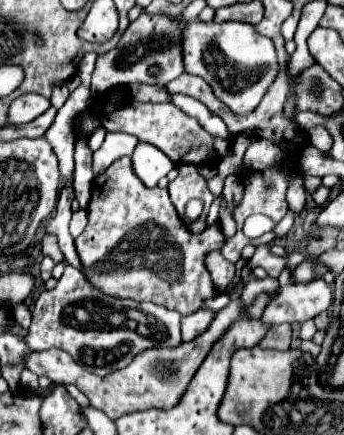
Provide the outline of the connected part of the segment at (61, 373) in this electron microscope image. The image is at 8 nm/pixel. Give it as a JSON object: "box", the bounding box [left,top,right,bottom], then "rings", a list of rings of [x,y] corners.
{"box":[25,291,241,419],"rings":[[[233,291],[229,305],[215,313],[211,327],[207,327],[207,331],[203,331],[203,335],[199,335],[191,341],[183,341],[181,347],[173,347],[173,349],[159,347],[159,349],[141,351],[139,355],[135,355],[135,359],[123,371],[115,371],[107,377],[91,375],[85,367],[79,367],[79,363],[75,363],[75,359],[71,359],[71,355],[67,355],[65,351],[59,351],[59,349],[33,351],[25,359],[25,367],[29,371],[33,371],[35,375],[49,377],[53,383],[73,383],[81,393],[87,395],[87,399],[93,407],[105,411],[107,415],[111,415],[111,419],[119,419],[125,413],[143,411],[143,409],[151,409],[151,407],[171,409],[183,397],[183,391],[191,383],[191,377],[197,373],[199,365],[207,357],[213,343],[227,331],[227,327],[239,317],[239,313],[241,313],[239,293]]]}

